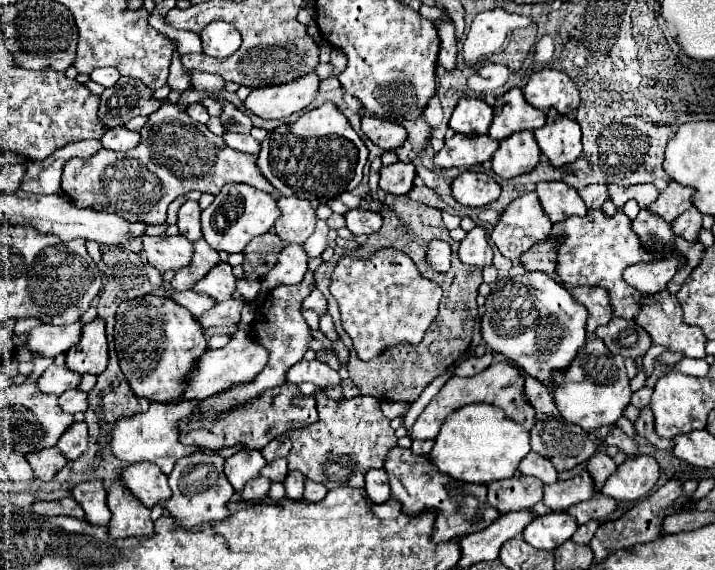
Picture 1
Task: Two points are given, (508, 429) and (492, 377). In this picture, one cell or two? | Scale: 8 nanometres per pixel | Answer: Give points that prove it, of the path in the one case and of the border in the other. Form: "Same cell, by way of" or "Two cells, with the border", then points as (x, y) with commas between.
Two cells, with the border (460, 407), (474, 403), (496, 405), (496, 407), (503, 409), (507, 416), (515, 419), (524, 429), (531, 432)

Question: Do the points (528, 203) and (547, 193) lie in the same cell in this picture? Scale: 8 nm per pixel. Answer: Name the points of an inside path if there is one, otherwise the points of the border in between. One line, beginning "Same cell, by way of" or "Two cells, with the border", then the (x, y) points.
Two cells, with the border (535, 192), (538, 194), (538, 199), (548, 219), (553, 224)

